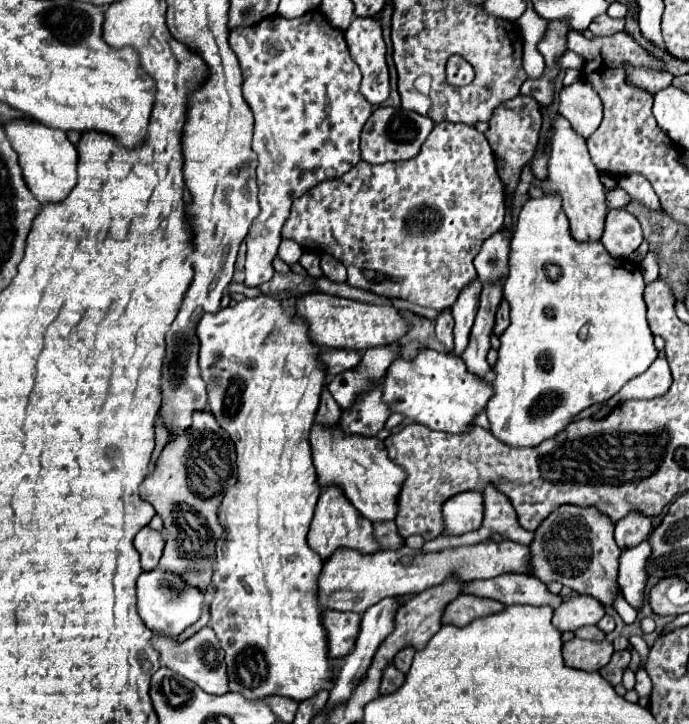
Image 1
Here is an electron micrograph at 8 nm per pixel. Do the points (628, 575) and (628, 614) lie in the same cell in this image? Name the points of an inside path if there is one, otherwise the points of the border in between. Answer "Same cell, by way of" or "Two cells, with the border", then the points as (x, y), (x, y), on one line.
Two cells, with the border (618, 588), (621, 588), (621, 591), (623, 592), (625, 599), (636, 610), (638, 610)

